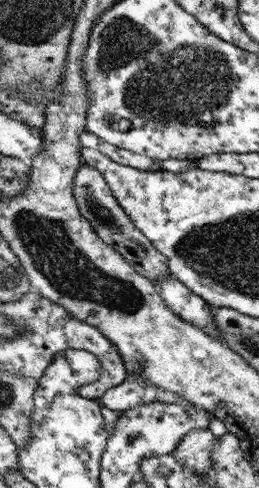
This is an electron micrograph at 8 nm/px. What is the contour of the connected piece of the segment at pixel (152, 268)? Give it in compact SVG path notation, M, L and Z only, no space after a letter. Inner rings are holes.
M82 164L73 177L73 196L76 198L80 213L92 223L94 232L110 247L113 247L137 274L152 280L163 280L170 276L167 257L163 256L141 231L134 225L127 213L121 208L104 176L95 168Z

